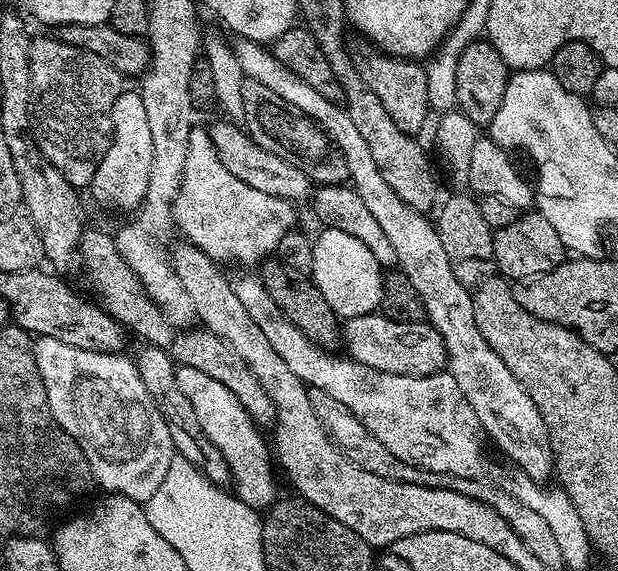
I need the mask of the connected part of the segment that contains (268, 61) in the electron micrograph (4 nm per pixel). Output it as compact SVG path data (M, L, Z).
M240 38L235 41L234 51L238 58L238 66L242 66L247 79L262 82L264 86L274 90L274 94L278 94L280 98L286 98L286 102L290 102L302 114L312 117L323 128L329 141L335 147L336 144L340 147L340 152L344 155L344 164L348 167L348 176L352 179L349 180L350 186L358 194L358 198L362 198L362 202L366 202L366 210L370 210L370 214L374 214L374 219L378 221L378 226L382 226L386 238L390 238L390 242L394 242L396 264L399 271L404 272L406 278L410 278L410 286L414 286L414 290L418 290L418 298L424 304L427 323L436 328L440 337L444 339L447 371L451 372L452 377L458 382L458 390L462 390L466 402L470 402L480 427L484 429L485 437L491 443L493 440L500 447L501 454L509 456L520 467L517 469L523 475L537 482L547 481L547 476L553 475L554 461L550 438L546 434L546 422L542 422L542 414L538 414L538 406L534 406L534 398L530 398L530 394L526 394L522 382L518 382L518 378L514 378L514 374L510 374L510 370L506 370L506 362L502 362L502 358L498 358L498 354L494 354L494 350L490 350L486 338L482 338L482 333L478 330L478 322L474 322L472 292L469 285L458 282L458 278L454 278L454 270L450 270L450 258L446 258L446 249L442 247L442 238L436 232L435 223L425 213L414 210L409 204L402 202L402 198L398 198L398 194L394 194L394 190L390 190L390 186L382 178L382 172L378 170L378 164L370 155L370 146L366 146L366 138L362 138L358 126L354 126L350 114L341 105L322 98L322 94L318 94L318 90L314 90L314 86L306 86L306 82L302 82L302 78L298 74L294 74L286 66L282 66L282 62L278 62L278 58L274 58L263 43Z

